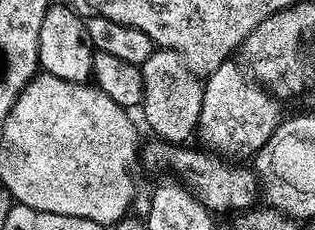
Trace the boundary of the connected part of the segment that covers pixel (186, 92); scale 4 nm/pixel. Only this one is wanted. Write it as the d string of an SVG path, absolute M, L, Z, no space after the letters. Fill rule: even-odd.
M154 49L151 57L139 66L143 77L139 111L145 114L145 123L154 131L152 134L174 145L184 144L189 138L192 140L199 121L199 109L207 102L207 95L201 88L202 80L192 75L173 51Z

